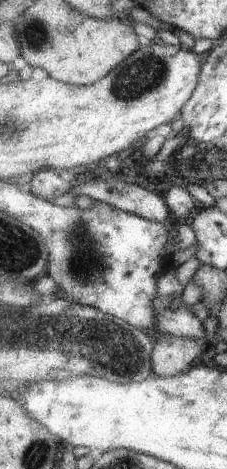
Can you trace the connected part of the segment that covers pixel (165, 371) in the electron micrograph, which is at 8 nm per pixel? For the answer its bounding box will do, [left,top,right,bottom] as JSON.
[152,335,207,377]

